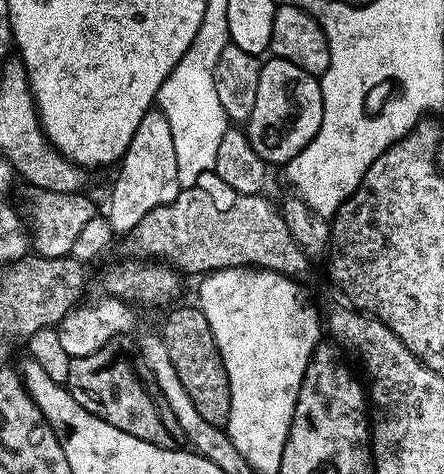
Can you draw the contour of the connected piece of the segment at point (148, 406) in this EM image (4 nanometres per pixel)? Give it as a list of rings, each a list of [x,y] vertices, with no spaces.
[[[110,345],[92,355],[71,359],[69,379],[65,384],[73,399],[91,414],[113,423],[113,427],[137,439],[145,439],[145,443],[153,443],[166,449],[180,448],[185,441],[181,423],[177,423],[177,419],[171,416],[167,402],[158,392],[150,388],[147,390],[129,366],[119,365],[119,355],[115,348],[116,346]]]

